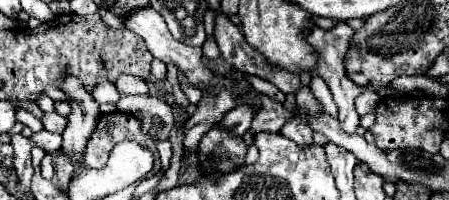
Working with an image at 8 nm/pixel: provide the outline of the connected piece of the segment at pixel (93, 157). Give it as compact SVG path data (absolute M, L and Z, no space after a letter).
M107 113L107 115L99 117L97 129L91 133L87 147L85 147L85 153L83 153L85 163L89 167L101 169L107 163L111 149L119 141L135 141L135 143L153 151L154 167L145 178L150 178L161 170L161 160L153 139L149 135L143 135L141 125L133 115L125 115L125 113Z

